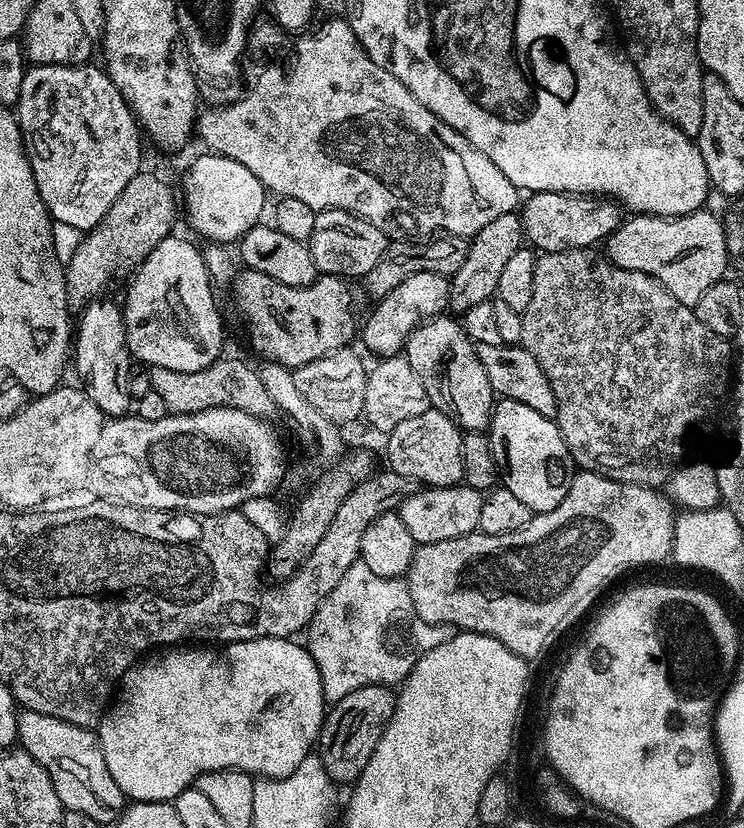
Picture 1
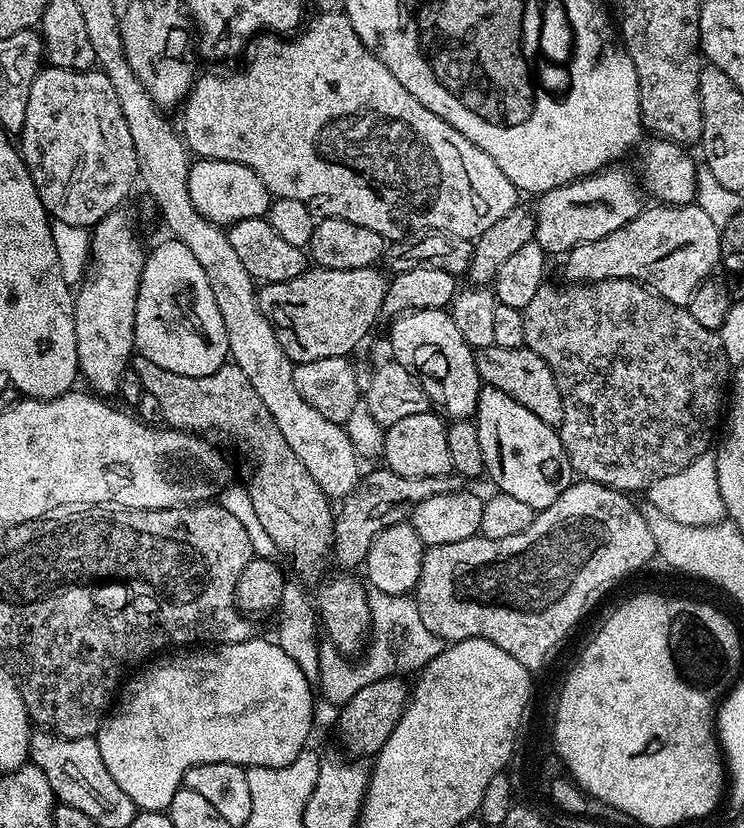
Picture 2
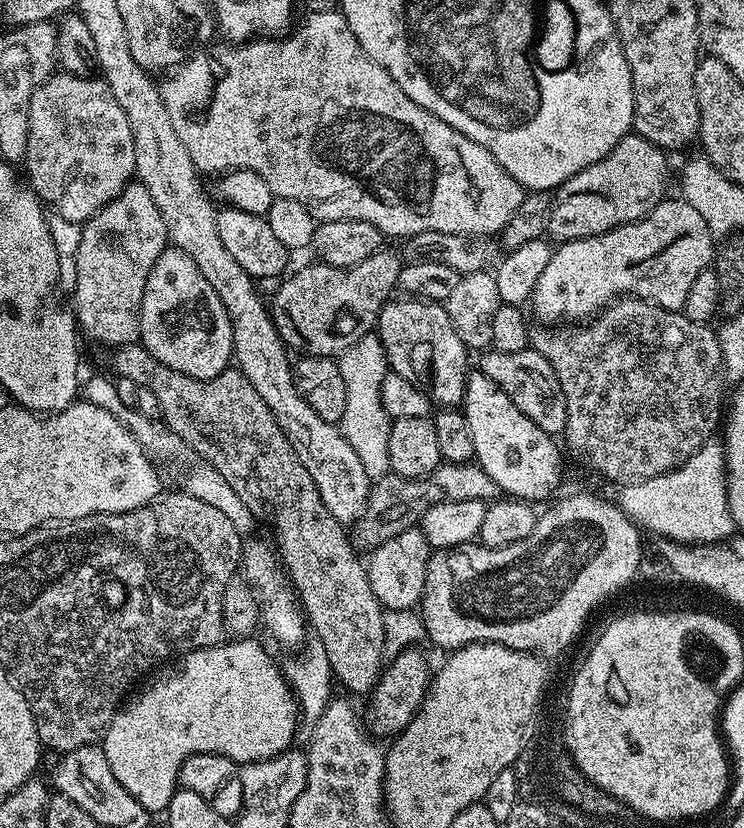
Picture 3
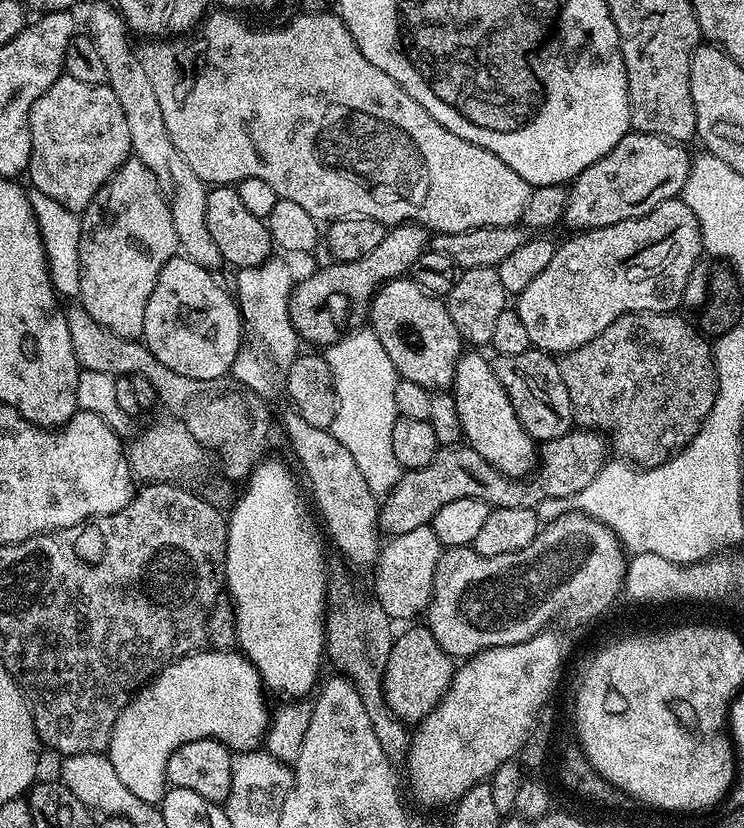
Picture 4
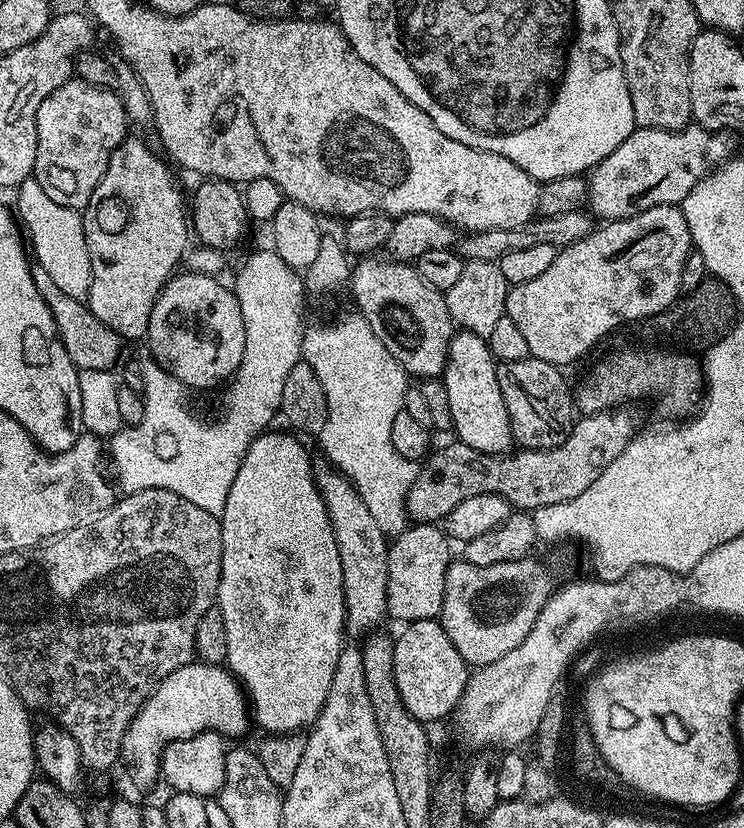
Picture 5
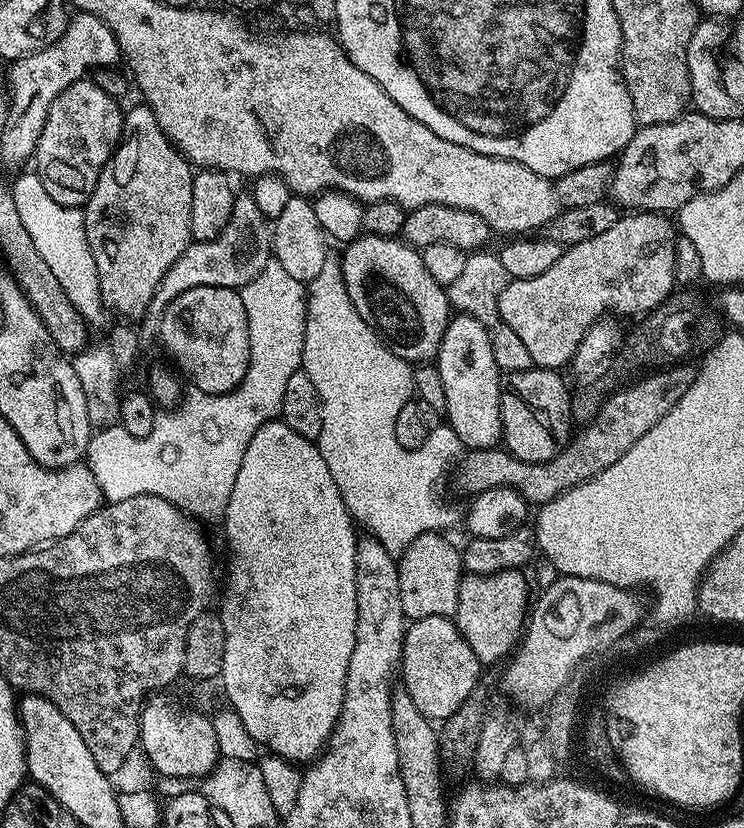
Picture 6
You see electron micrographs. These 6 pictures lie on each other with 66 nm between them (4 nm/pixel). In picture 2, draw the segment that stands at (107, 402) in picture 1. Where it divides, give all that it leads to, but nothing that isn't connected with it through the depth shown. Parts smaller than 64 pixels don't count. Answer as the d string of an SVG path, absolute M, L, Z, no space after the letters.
M128 206L115 208L91 229L90 271L74 296L74 334L79 375L93 393L112 398L119 393L122 374L129 371L134 356L134 306L144 269L146 247L136 237Z

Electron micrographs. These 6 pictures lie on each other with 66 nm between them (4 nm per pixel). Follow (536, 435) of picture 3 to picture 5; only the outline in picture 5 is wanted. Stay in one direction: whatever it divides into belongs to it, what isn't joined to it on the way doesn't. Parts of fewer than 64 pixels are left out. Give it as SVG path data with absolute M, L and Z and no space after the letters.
M460 330L453 335L450 342L442 379L446 386L446 395L450 398L450 416L452 428L456 432L455 439L466 446L474 446L474 450L503 456L513 451L514 441L510 414L498 386L497 367L498 362L488 349L487 339L473 332Z

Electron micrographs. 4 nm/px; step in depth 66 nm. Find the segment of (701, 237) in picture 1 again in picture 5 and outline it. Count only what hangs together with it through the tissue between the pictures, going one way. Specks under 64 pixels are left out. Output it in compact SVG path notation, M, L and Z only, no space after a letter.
M663 204L625 220L609 220L593 227L592 232L574 242L574 246L559 249L552 265L538 278L511 285L504 310L526 337L530 356L557 366L572 364L615 328L647 316L654 318L667 310L681 295L682 266L686 266L686 258L692 251L692 235L690 226L686 226L683 207Z

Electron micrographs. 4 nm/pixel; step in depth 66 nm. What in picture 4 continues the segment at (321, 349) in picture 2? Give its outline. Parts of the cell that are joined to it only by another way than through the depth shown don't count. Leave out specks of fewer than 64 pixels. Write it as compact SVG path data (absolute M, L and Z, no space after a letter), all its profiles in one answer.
M398 224L385 235L371 254L358 262L329 263L329 268L312 272L297 283L288 303L290 322L305 345L336 344L369 319L372 298L386 282L407 277L430 244L429 229L421 224Z

